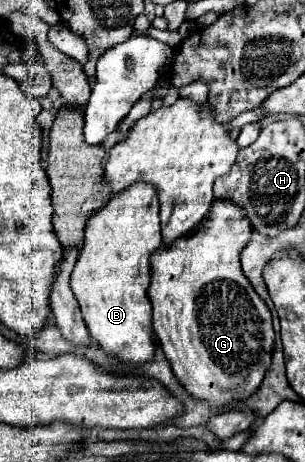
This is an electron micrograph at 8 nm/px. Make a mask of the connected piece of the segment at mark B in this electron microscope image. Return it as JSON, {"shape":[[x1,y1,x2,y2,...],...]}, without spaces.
{"shape":[[134,184,88,218,84,246,72,270,70,288,82,308,92,340,100,344,104,354,122,364,142,366,152,362,156,354,148,284,152,272,150,258,160,246,158,196,152,186]]}

